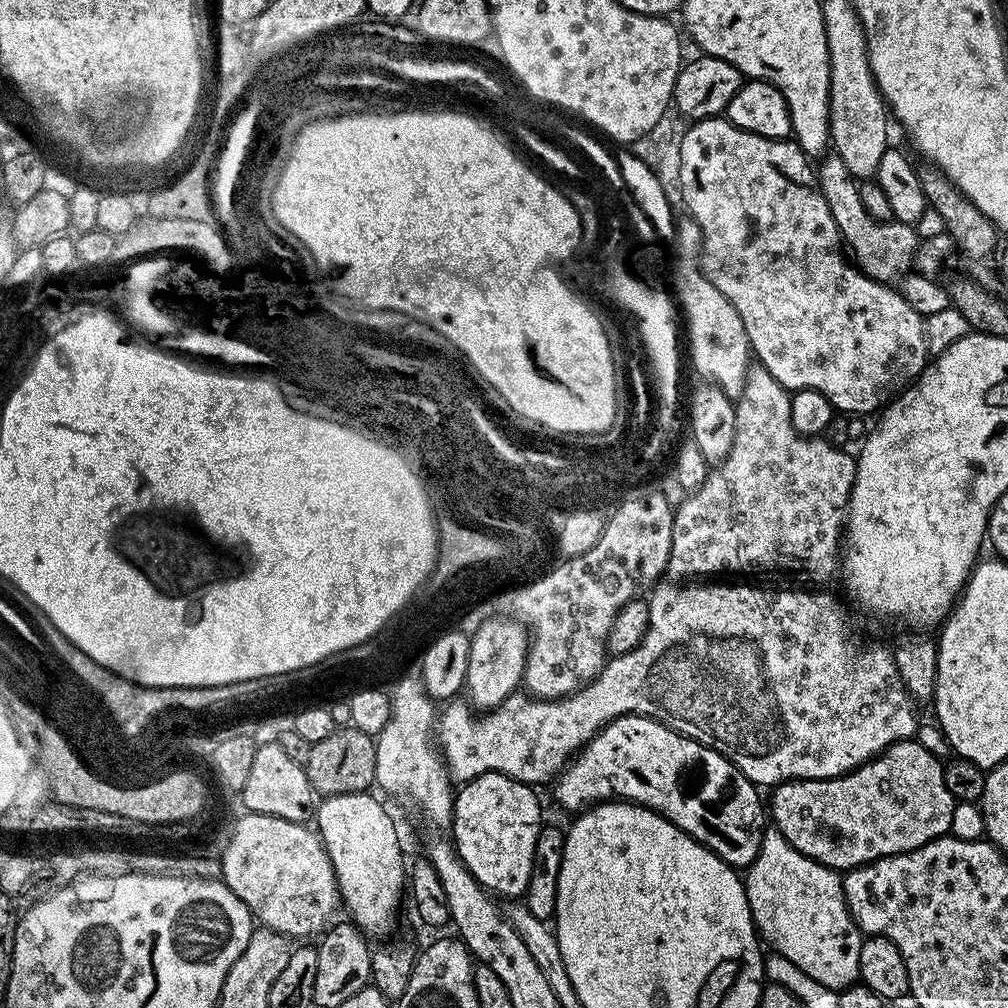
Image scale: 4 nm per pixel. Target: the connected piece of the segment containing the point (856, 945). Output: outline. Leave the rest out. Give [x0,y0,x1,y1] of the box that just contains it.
[744,826,864,991]

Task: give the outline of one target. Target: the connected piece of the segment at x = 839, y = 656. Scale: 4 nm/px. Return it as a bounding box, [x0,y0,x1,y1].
[434,366,917,786]

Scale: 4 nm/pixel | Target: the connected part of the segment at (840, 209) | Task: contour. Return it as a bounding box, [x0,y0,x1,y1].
[816,155,921,282]

